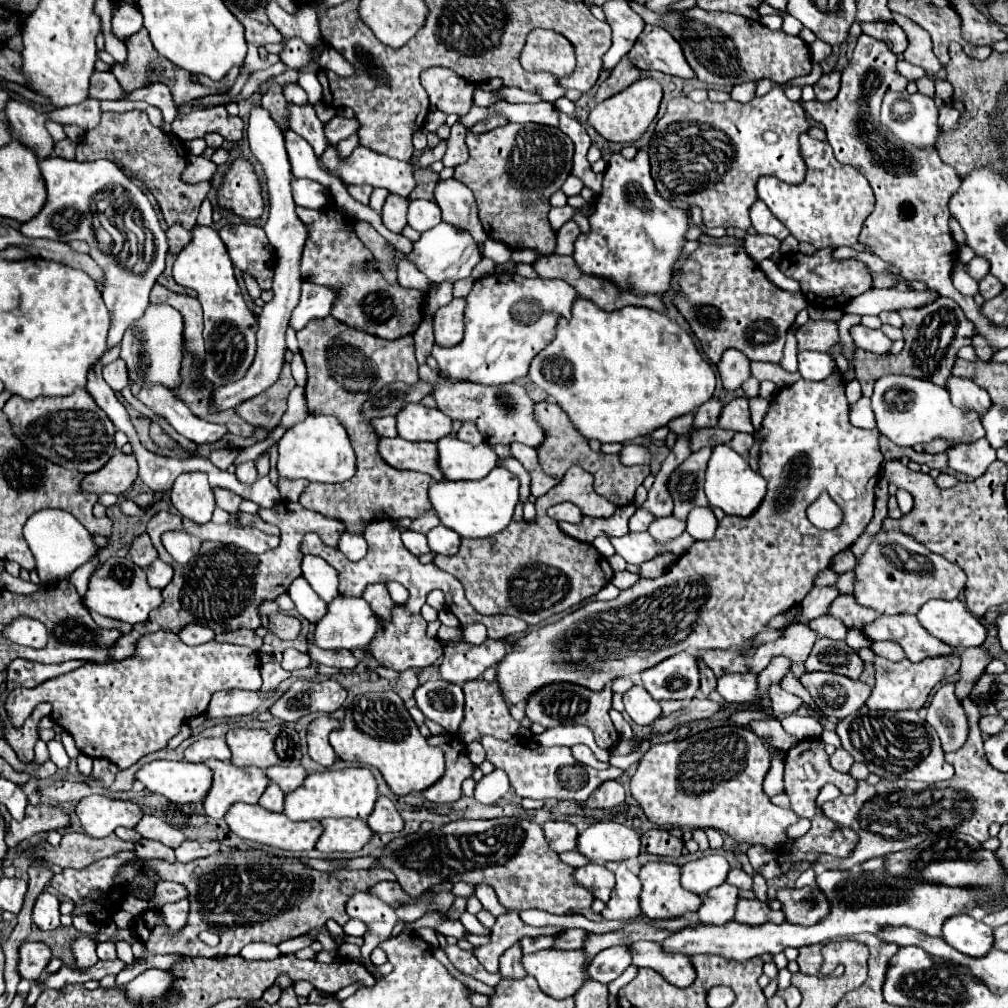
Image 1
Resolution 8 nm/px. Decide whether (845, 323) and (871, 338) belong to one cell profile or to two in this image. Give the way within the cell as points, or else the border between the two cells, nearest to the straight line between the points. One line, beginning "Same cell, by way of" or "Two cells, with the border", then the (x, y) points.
Two cells, with the border (856, 348), (855, 344), (853, 343), (853, 338), (851, 337), (849, 331), (851, 330), (851, 327), (854, 327), (855, 325), (858, 325), (861, 322)

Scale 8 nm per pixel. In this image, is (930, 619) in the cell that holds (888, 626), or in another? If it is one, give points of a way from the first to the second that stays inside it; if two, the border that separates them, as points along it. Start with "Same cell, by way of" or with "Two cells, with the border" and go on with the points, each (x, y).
Two cells, with the border (916, 615), (918, 622), (921, 623), (922, 628), (926, 629), (926, 632), (929, 632), (933, 637), (937, 637), (938, 640), (945, 643)

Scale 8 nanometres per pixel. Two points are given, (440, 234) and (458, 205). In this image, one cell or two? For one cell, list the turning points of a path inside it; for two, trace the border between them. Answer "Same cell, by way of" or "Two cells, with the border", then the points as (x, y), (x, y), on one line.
Two cells, with the border (442, 220), (454, 225), (454, 228), (466, 229), (466, 232), (473, 236), (474, 242), (481, 246)

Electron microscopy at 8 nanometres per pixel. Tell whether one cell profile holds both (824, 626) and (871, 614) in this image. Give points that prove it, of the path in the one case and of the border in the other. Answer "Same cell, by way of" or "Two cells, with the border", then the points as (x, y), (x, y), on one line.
Two cells, with the border (826, 614), (828, 616), (835, 617), (835, 619), (839, 619), (839, 621), (842, 621), (848, 628)

